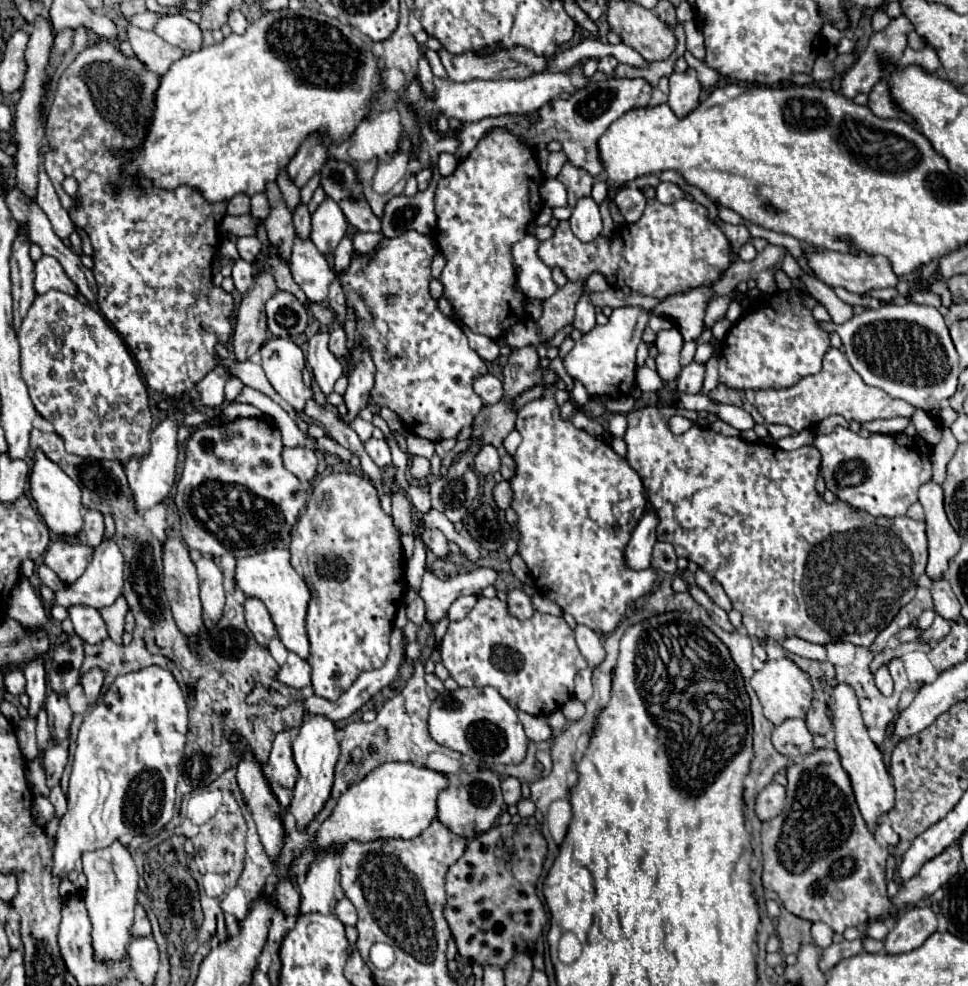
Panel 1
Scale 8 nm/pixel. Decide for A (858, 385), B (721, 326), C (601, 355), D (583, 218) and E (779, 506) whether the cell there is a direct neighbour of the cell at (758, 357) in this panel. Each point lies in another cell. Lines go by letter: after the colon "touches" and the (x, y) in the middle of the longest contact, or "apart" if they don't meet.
A: touches (799, 380)
B: touches (727, 334)
C: apart
D: apart
E: apart

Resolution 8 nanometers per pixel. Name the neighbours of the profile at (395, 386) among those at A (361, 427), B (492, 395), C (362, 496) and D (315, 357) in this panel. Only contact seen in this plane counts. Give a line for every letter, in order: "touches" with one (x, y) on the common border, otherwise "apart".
A: apart
B: touches (474, 390)
C: apart
D: apart

